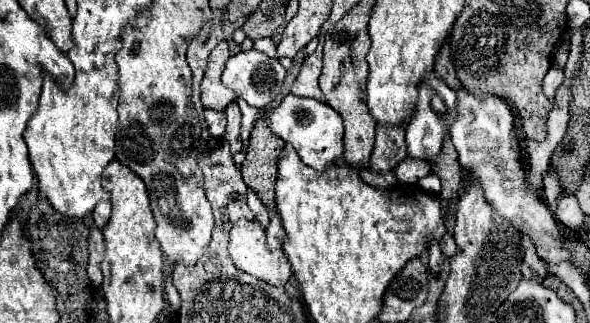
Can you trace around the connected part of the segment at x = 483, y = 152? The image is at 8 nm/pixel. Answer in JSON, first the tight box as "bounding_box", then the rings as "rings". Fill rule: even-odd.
{"bounding_box":[450,87,570,263],"rings":[[[460,87],[456,89],[456,113],[456,119],[450,125],[450,135],[460,155],[462,169],[470,171],[472,177],[480,181],[486,199],[494,203],[494,209],[502,211],[502,217],[506,217],[520,233],[526,233],[532,239],[540,259],[546,259],[550,263],[570,259],[570,251],[564,251],[560,247],[560,239],[564,237],[564,233],[560,231],[556,219],[548,211],[546,203],[538,199],[532,187],[528,187],[528,183],[524,181],[522,163],[516,157],[512,145],[512,107],[500,97],[494,97],[494,93],[478,97],[470,89]]]}

